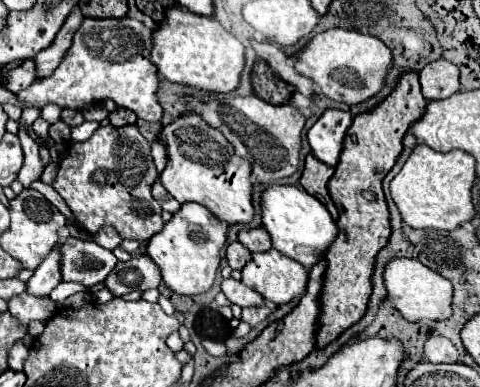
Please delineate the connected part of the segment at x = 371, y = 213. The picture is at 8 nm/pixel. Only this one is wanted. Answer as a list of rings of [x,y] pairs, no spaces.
[[[407,70],[397,78],[393,92],[381,104],[353,118],[353,124],[345,134],[339,164],[335,166],[335,174],[329,180],[329,196],[339,208],[339,234],[325,254],[329,264],[321,292],[317,346],[325,346],[335,340],[343,330],[359,322],[367,310],[367,300],[371,296],[369,276],[375,264],[375,254],[387,244],[391,232],[381,180],[393,168],[401,152],[401,140],[407,128],[423,116],[425,104],[427,100],[421,94],[419,74],[415,70]]]

